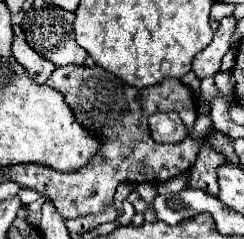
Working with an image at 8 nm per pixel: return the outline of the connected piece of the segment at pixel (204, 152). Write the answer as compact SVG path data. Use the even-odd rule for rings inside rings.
M204 142L200 146L200 154L196 158L196 164L192 166L190 184L192 188L200 188L212 196L218 196L218 180L216 180L216 168L226 162L226 156L212 148L212 144Z

